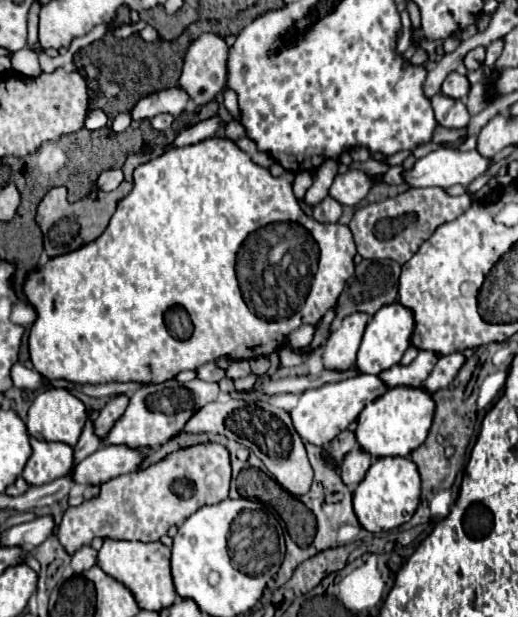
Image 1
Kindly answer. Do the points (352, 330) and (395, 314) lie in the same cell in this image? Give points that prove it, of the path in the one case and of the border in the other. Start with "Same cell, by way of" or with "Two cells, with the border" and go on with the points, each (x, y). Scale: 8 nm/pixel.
Two cells, with the border (354, 369), (357, 361), (358, 349), (366, 325), (368, 324), (369, 318)

